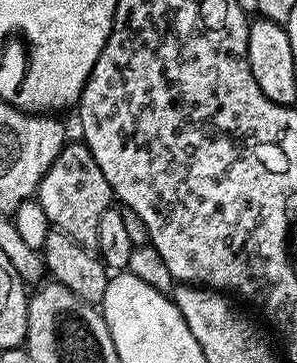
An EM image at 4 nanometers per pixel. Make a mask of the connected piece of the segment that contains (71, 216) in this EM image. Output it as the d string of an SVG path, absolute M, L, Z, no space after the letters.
M83 142L76 143L66 143L61 149L47 174L43 174L35 199L39 206L43 206L43 214L47 214L50 225L56 231L67 234L69 238L79 242L79 246L93 250L99 242L99 222L103 219L103 214L114 207L115 197L91 150Z

